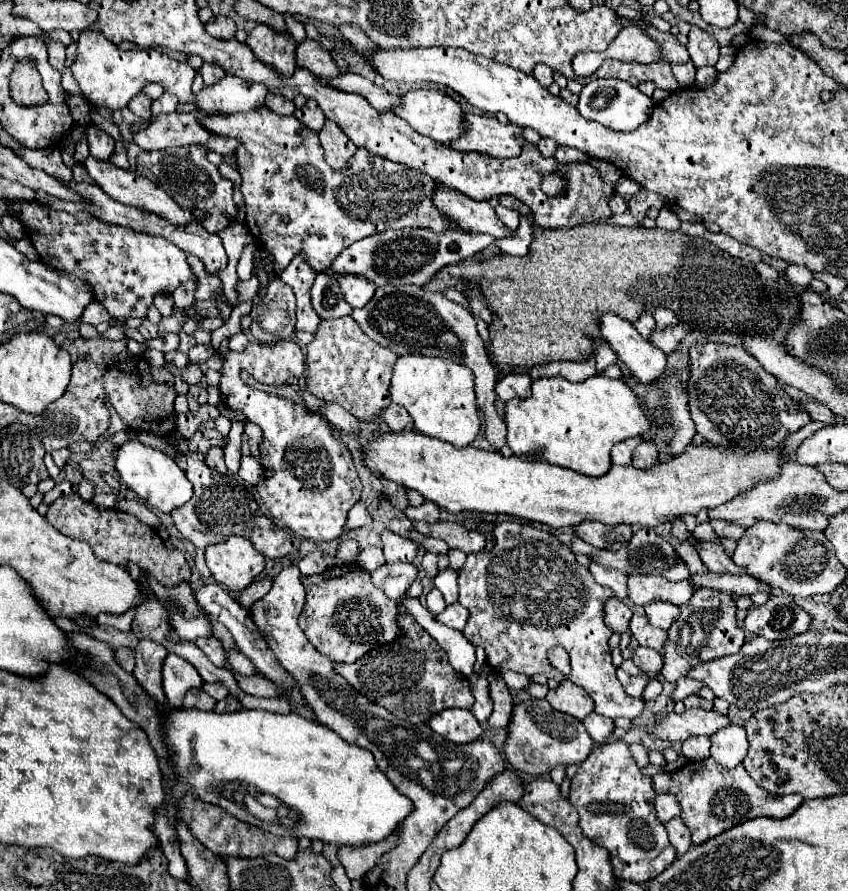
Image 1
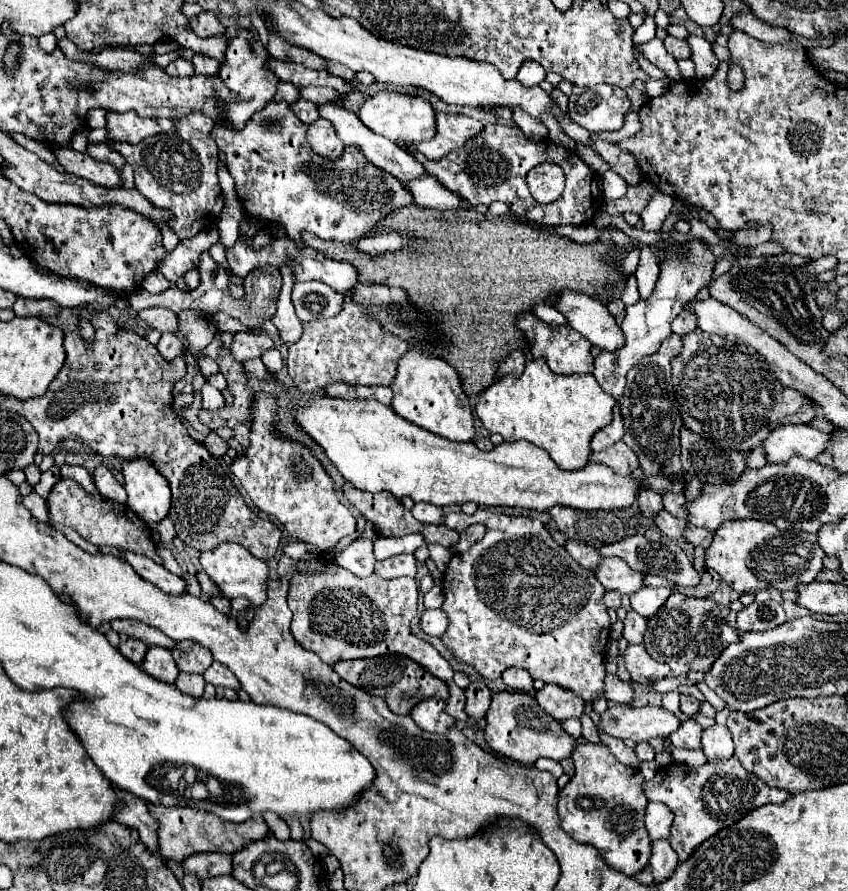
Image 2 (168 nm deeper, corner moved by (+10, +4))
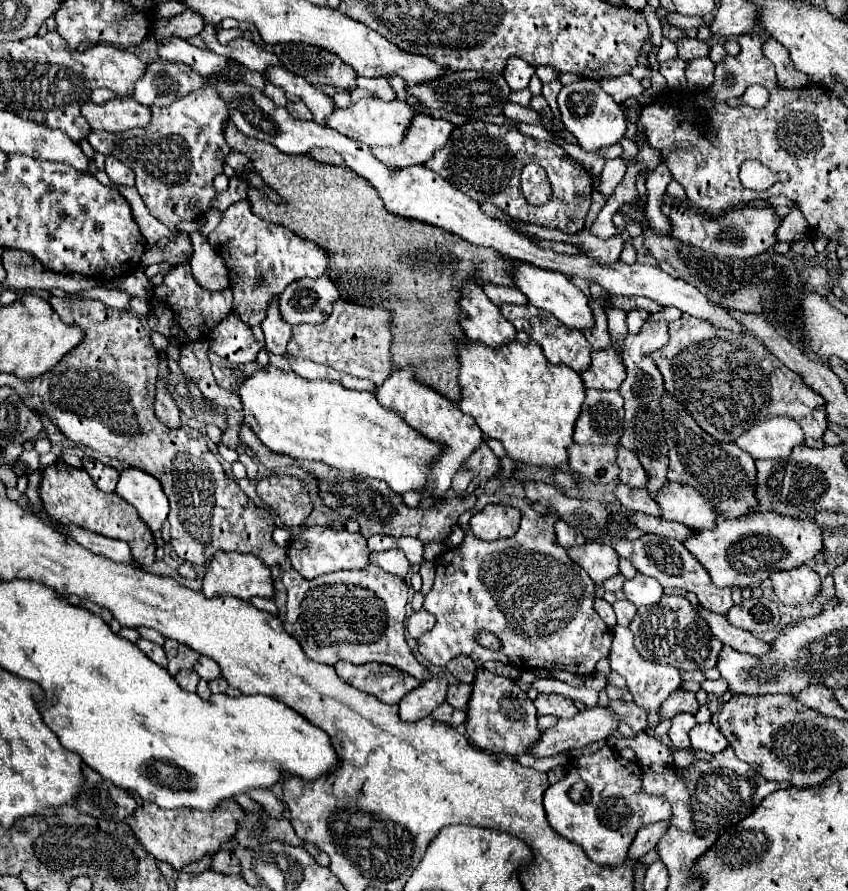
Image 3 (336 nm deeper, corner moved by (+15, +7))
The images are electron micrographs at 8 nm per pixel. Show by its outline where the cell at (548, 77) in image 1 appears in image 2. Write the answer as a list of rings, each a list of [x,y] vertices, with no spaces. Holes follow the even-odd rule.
[[[525,61],[517,73],[517,81],[521,85],[539,85],[545,79],[545,69],[535,61]]]

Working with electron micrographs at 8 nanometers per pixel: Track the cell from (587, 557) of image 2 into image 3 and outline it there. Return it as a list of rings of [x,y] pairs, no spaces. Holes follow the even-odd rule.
[[[558,520],[558,522],[556,522],[556,540],[558,540],[560,546],[564,546],[564,548],[578,546],[578,544],[584,542],[584,540],[578,536],[578,532],[576,532],[572,526],[568,526],[564,520]]]

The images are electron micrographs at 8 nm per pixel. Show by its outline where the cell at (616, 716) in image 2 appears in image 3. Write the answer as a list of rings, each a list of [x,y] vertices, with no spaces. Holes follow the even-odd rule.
[[[586,708],[584,712],[578,712],[574,718],[558,720],[556,726],[542,732],[540,742],[536,742],[536,746],[532,746],[528,754],[540,758],[556,756],[572,748],[582,748],[596,740],[608,738],[618,728],[618,724],[620,720],[608,708]]]

